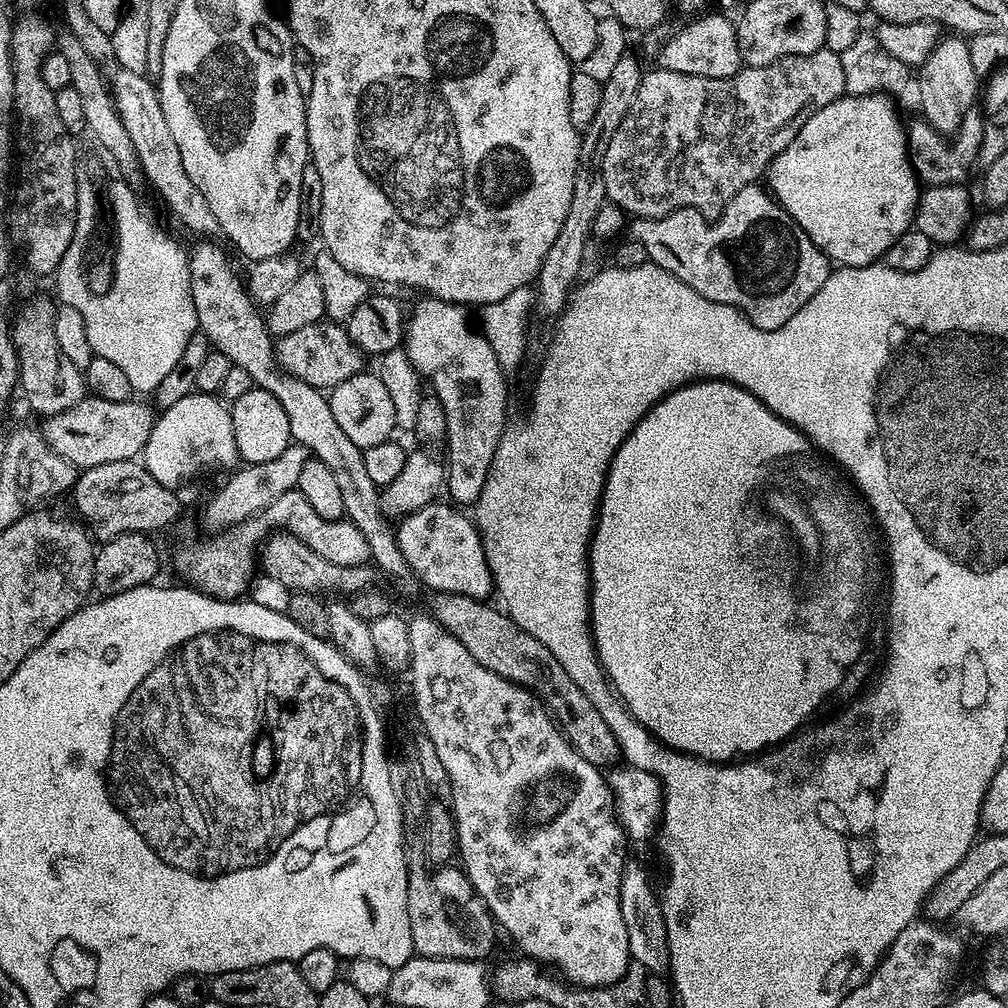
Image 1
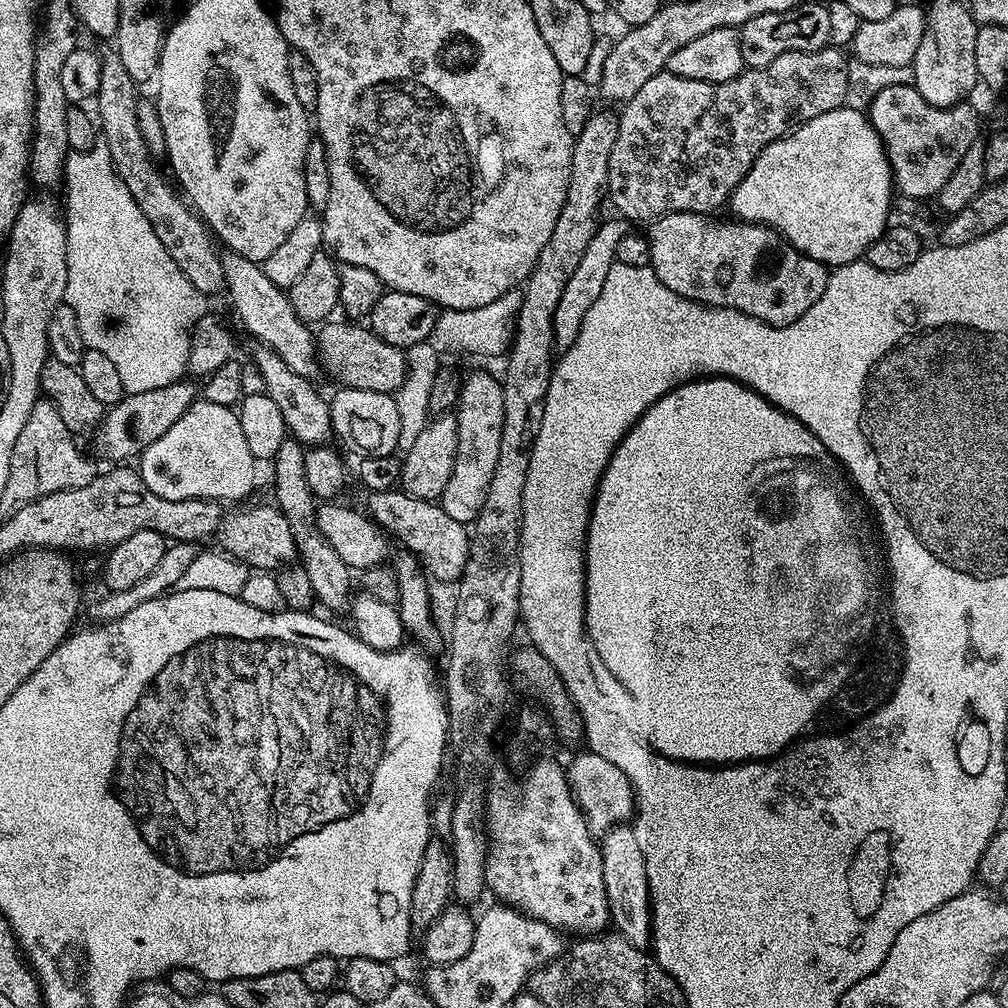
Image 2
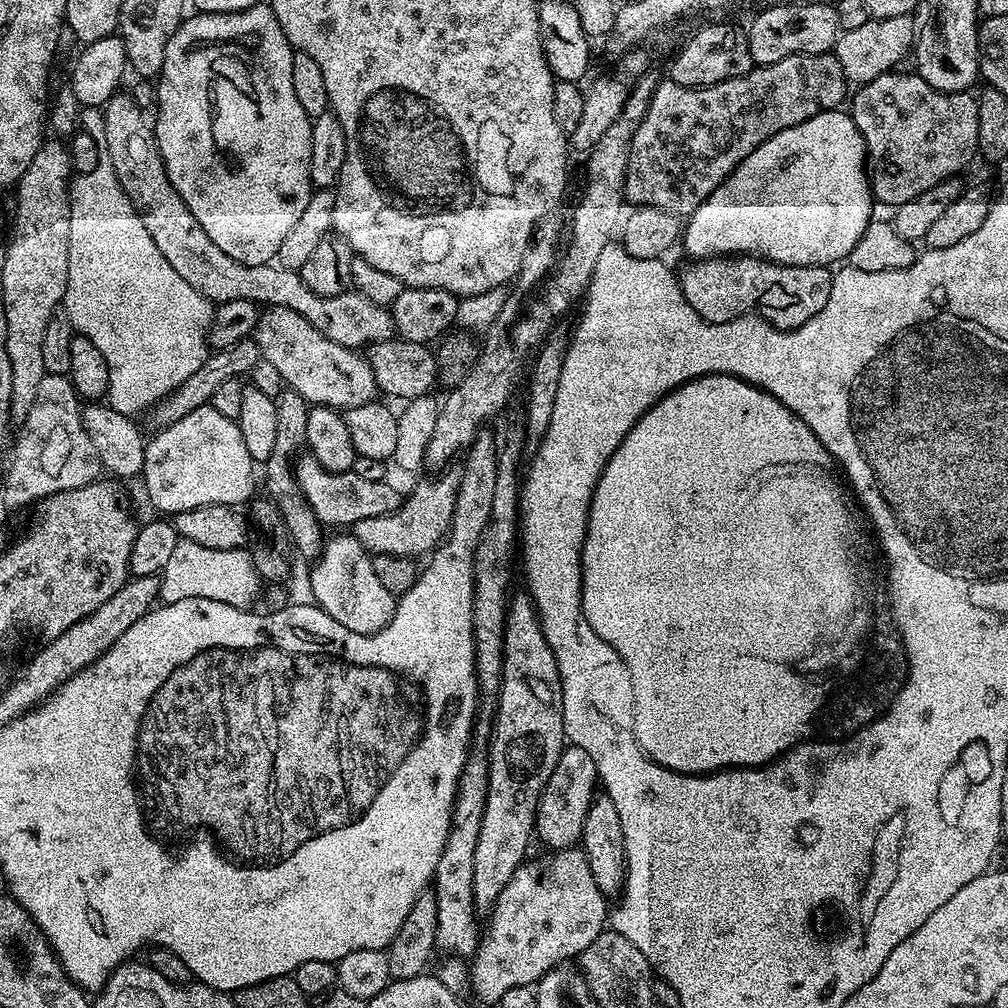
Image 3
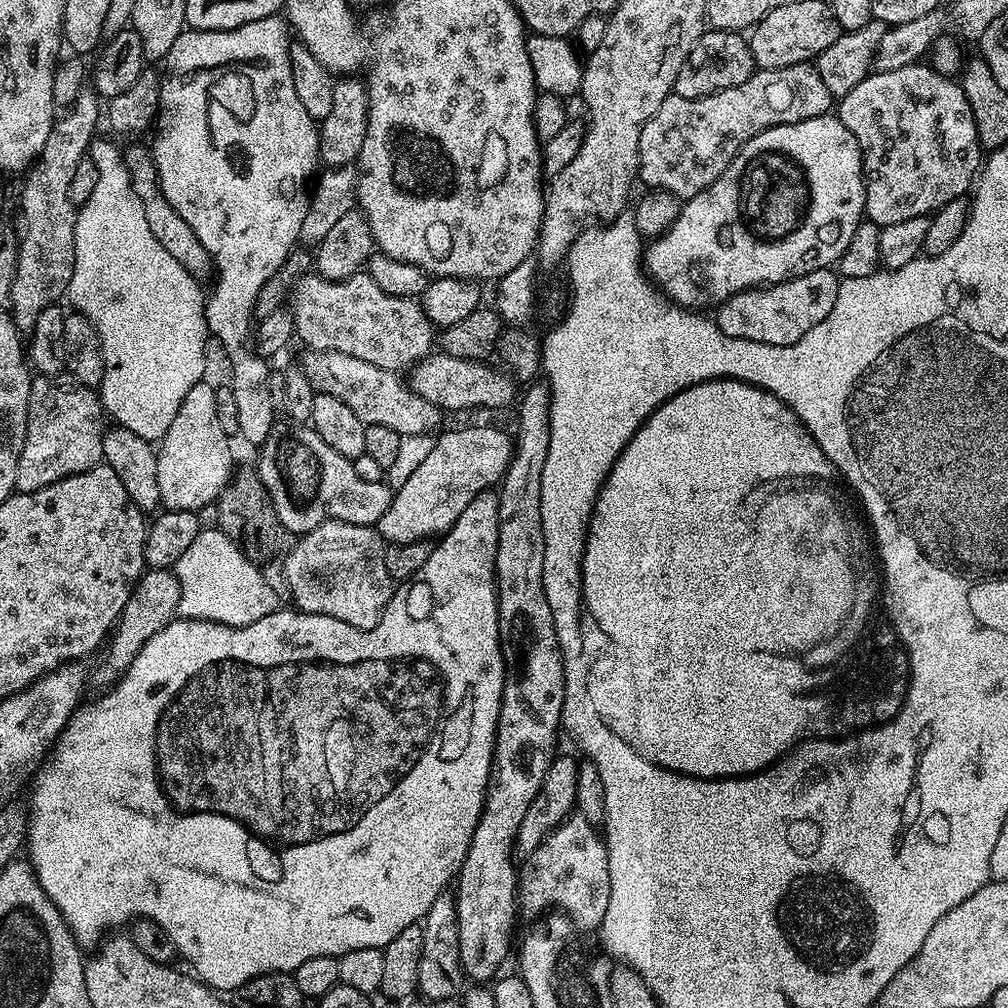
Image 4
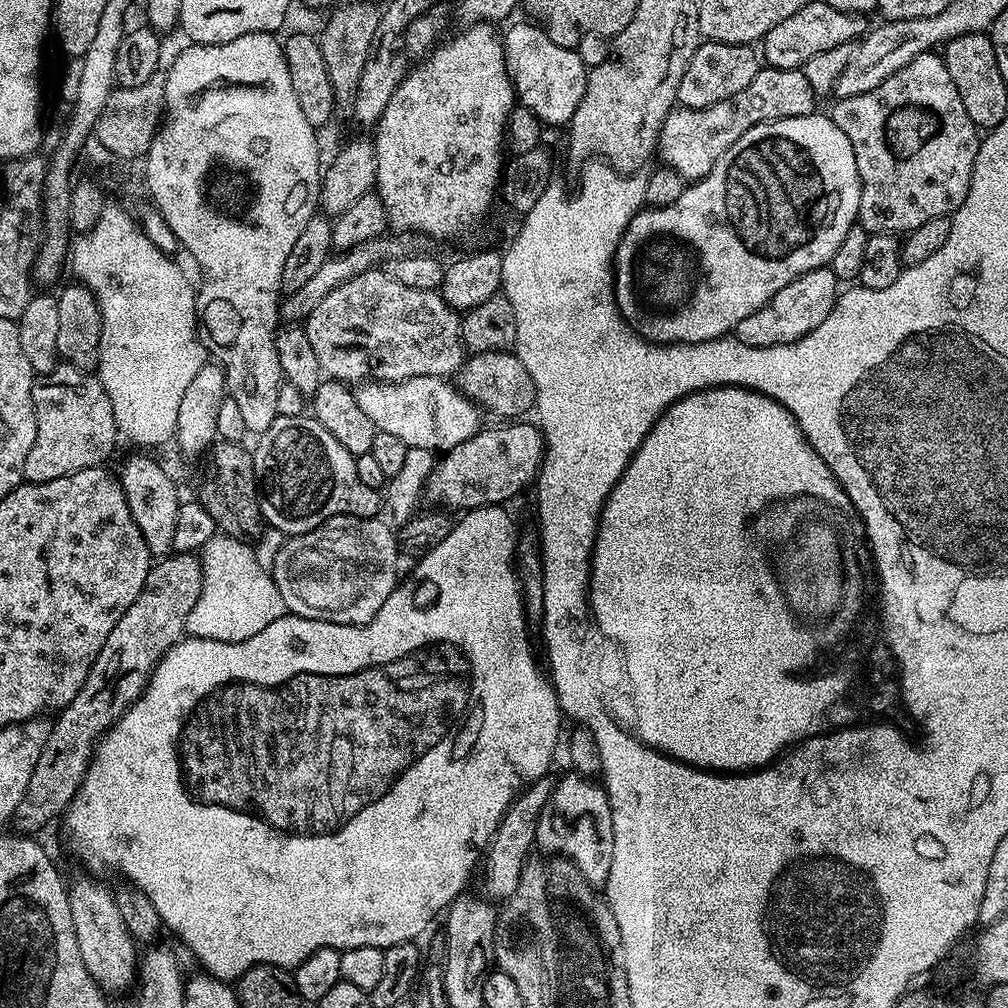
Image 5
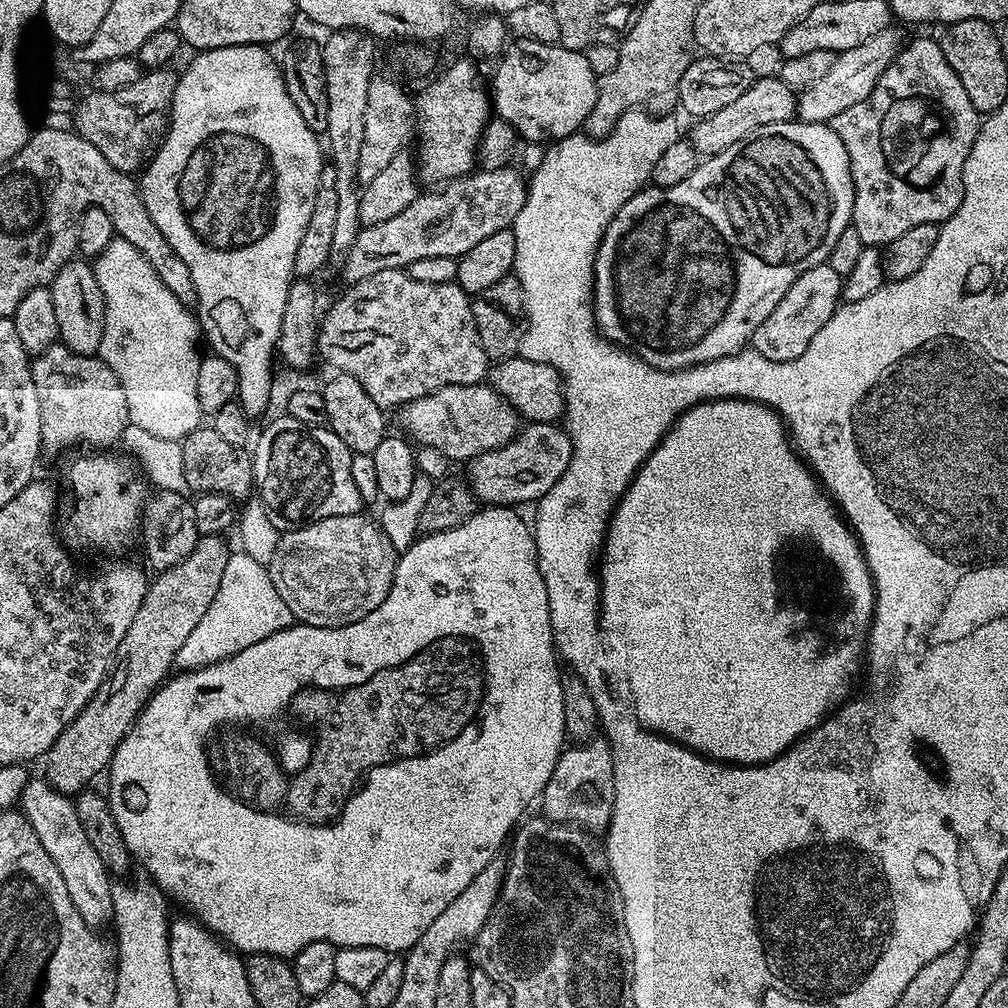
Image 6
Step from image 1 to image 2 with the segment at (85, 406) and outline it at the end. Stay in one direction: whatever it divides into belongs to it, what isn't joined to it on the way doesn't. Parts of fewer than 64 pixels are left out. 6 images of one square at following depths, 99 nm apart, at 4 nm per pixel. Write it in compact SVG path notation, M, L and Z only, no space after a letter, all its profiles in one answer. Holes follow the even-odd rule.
M188 378L175 380L170 386L158 386L158 390L142 390L142 394L128 394L119 404L111 405L105 411L103 420L100 421L94 429L94 437L96 436L96 452L97 457L105 456L106 459L112 460L108 462L128 462L128 459L139 457L140 453L145 452L151 444L158 442L158 438L162 438L162 434L166 434L166 430L170 430L170 426L174 426L174 422L178 422L178 418L182 418L182 414L186 414L186 410L198 399L198 388L192 385L193 381Z

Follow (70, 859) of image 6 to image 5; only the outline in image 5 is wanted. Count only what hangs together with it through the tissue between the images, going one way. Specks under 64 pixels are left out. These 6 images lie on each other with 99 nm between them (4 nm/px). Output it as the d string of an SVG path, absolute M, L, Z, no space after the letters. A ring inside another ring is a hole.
M88 879L92 880L76 880L73 884L71 881L67 885L70 918L74 918L74 934L78 938L82 962L86 962L90 978L94 978L96 985L105 993L127 993L138 980L137 941L133 940L130 930L126 930L126 922L122 922L113 889L99 884L96 881L99 879Z

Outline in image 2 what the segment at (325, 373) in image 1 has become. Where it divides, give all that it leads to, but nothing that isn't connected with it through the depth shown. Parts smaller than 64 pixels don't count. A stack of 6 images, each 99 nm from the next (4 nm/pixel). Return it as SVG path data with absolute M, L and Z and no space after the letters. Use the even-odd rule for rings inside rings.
M341 320L323 323L318 330L318 356L325 368L340 380L343 387L380 393L395 393L407 373L407 355L403 349L383 342L362 324Z

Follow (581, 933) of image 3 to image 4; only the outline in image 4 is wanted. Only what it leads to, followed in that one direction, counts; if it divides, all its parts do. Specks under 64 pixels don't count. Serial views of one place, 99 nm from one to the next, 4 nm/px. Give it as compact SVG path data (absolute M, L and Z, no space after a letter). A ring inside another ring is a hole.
M569 818L562 823L548 835L547 838L540 845L532 851L530 858L525 859L522 864L522 908L528 912L536 912L539 908L548 908L544 910L563 910L570 917L573 924L577 926L585 926L584 924L592 924L592 926L599 926L604 920L604 908L610 906L610 866L606 859L606 844L598 835L597 825L592 824L588 820L581 820L579 818Z

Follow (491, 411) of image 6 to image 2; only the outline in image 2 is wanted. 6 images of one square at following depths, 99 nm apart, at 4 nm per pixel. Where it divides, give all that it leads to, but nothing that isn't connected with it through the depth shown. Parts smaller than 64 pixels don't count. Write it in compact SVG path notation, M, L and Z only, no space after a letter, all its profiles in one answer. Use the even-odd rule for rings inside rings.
M224 250L220 252L220 261L224 271L224 287L226 296L232 299L232 308L244 328L263 347L269 348L294 370L294 374L315 377L318 370L318 340L313 329L294 314L294 306L290 306L285 289L274 286L270 278L266 278L263 267L257 261L248 260L237 252Z

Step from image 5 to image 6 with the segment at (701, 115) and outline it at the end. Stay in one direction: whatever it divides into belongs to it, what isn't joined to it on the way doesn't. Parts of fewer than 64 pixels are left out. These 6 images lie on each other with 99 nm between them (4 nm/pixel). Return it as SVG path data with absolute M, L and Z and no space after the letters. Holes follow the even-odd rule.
M779 75L764 76L753 79L752 85L741 94L735 102L722 106L722 110L714 110L714 114L701 116L695 121L690 135L690 143L696 147L701 157L707 158L722 154L722 150L730 150L734 142L746 138L758 126L770 126L771 124L785 124L786 121L796 116L797 93L786 82L780 80Z

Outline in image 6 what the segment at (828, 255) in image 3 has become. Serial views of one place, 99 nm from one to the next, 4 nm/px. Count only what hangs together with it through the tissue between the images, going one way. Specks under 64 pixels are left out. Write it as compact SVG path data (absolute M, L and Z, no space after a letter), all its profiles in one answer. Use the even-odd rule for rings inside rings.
M799 118L790 119L785 124L758 126L758 130L734 142L730 150L722 150L722 154L707 157L696 167L694 174L690 174L686 182L678 182L678 186L641 188L622 205L618 214L614 214L600 240L592 267L592 302L596 323L604 339L635 352L650 366L667 372L733 356L751 341L754 330L758 330L758 326L766 322L766 317L773 312L774 306L778 306L778 302L782 302L792 283L806 274L806 270L827 261L830 250L834 250L834 242L838 242L842 230L851 225L853 202L850 158L846 154L846 146L842 146L842 138L838 138L836 131L828 124L805 124Z

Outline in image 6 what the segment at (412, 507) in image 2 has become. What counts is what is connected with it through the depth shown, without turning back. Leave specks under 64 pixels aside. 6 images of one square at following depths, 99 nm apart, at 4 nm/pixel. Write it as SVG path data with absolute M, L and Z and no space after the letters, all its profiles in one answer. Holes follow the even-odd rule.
M281 414L277 420L270 421L265 426L264 433L258 436L255 437L256 452L251 453L254 488L258 498L266 506L270 522L274 522L279 532L283 534L292 532L295 528L305 528L322 518L361 515L365 502L358 494L358 486L354 486L354 478L350 475L350 462L354 454L331 428L306 425L292 416Z

